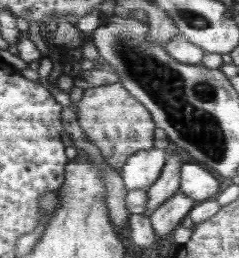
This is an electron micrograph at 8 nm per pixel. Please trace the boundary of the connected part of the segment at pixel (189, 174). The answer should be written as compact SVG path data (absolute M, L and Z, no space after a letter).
M196 161L185 162L180 167L180 175L179 189L196 203L219 194L218 176Z

